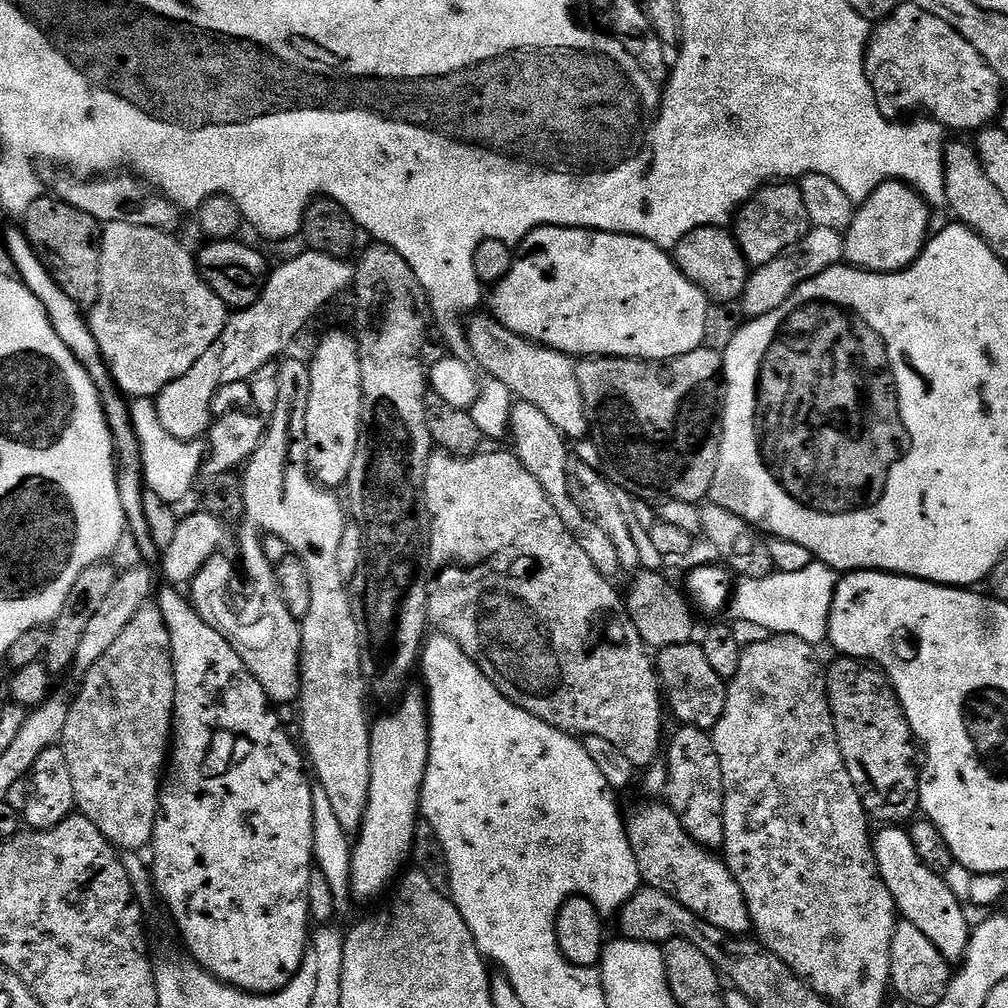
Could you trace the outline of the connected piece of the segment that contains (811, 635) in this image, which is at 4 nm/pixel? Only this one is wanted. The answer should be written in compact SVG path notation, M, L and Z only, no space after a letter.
M813 562L806 566L806 570L798 570L795 574L773 571L771 576L761 580L741 579L732 594L730 613L736 620L765 628L765 633L802 638L802 642L820 646L828 639L830 610L837 583L836 569L819 562Z

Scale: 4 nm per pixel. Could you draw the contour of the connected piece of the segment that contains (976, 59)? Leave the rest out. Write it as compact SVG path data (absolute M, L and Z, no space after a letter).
M900 2L888 17L871 29L864 69L876 100L888 114L921 108L922 111L929 112L932 115L929 117L945 130L952 131L953 128L956 132L975 134L981 128L995 125L1002 111L1000 103L1004 100L1005 89L998 74L990 70L982 54L978 54L978 50L974 50L974 46L970 46L970 42L966 42L958 30L946 26L942 18L934 18L934 14L926 14L926 10L921 10L910 2Z

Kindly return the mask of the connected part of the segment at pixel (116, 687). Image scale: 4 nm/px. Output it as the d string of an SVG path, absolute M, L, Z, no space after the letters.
M149 602L140 608L138 614L134 614L130 626L126 626L126 630L122 630L122 634L118 634L114 646L110 646L110 650L106 650L106 654L102 654L102 658L98 658L98 662L94 662L94 666L90 666L90 670L83 673L82 679L84 679L84 685L81 686L76 701L74 699L71 701L68 717L66 718L66 730L62 737L66 762L70 766L70 778L74 778L76 806L79 815L90 818L90 822L94 822L94 826L98 826L98 830L107 838L113 848L123 850L128 854L136 854L141 851L139 848L147 849L151 845L152 835L156 829L156 818L160 811L162 777L165 775L166 761L170 756L172 711L176 701L176 683L174 682L174 662L172 661L170 634L166 630L166 622L162 618L159 607L155 603Z

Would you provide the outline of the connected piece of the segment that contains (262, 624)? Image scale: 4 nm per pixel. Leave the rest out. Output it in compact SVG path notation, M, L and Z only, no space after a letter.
M285 359L279 365L280 389L276 412L270 418L266 435L256 447L256 452L248 461L242 472L243 481L243 516L248 525L240 532L240 552L244 555L244 572L248 575L249 584L240 580L236 568L224 557L217 554L202 566L202 570L194 577L190 585L190 599L196 613L205 620L246 662L250 674L262 686L269 701L273 705L295 705L300 698L300 630L301 625L286 610L284 599L280 596L280 588L270 575L270 564L264 561L264 548L256 537L256 532L269 532L277 536L295 555L300 557L306 568L320 575L320 568L326 566L338 570L338 546L342 543L342 530L346 523L346 508L339 495L329 489L320 487L312 479L308 470L308 451L306 450L306 406L310 398L310 370L305 361Z

